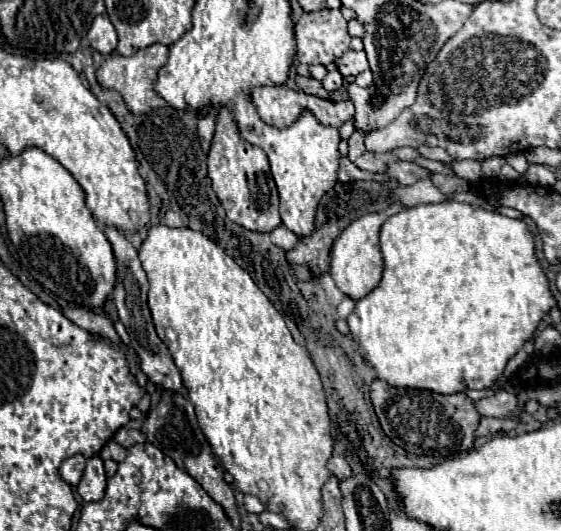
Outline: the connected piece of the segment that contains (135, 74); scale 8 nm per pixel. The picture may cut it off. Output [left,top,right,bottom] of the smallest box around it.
[97,45,169,115]

